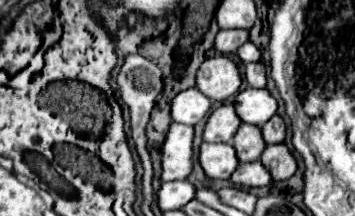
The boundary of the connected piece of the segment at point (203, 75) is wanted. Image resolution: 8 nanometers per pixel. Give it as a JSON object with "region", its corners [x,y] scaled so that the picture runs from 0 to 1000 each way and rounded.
{"region":[[[637,255],[580,273],[552,338],[552,412],[563,412],[592,468],[631,468],[665,440],[670,403],[676,403],[670,310]]]}

